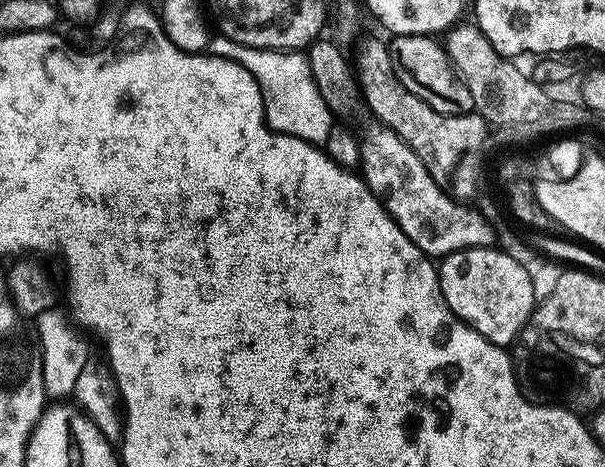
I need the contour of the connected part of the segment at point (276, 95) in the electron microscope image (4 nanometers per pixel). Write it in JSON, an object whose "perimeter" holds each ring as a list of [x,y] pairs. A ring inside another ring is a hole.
{"perimeter":[[[216,35],[211,38],[210,53],[211,56],[224,57],[227,61],[241,65],[248,72],[255,88],[256,85],[260,88],[258,97],[264,106],[264,119],[273,134],[297,137],[306,145],[327,146],[334,114],[314,83],[308,58],[303,52],[251,49],[234,43],[228,37]]]}

